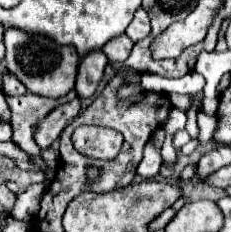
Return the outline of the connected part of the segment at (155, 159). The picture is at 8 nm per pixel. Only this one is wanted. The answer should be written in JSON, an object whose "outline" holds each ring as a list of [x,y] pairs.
{"outline":[[[154,137],[148,141],[148,145],[144,147],[144,157],[138,165],[138,175],[144,177],[144,179],[152,179],[160,173],[162,169],[162,155],[160,155],[160,149],[156,149],[154,145]]]}

